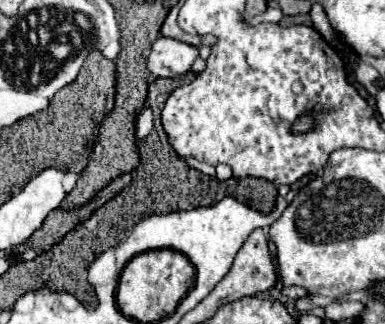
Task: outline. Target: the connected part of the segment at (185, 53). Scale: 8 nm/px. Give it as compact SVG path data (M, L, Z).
M159 37L153 43L151 55L147 57L147 69L155 77L177 77L191 69L193 61L199 57L199 49L169 37Z

